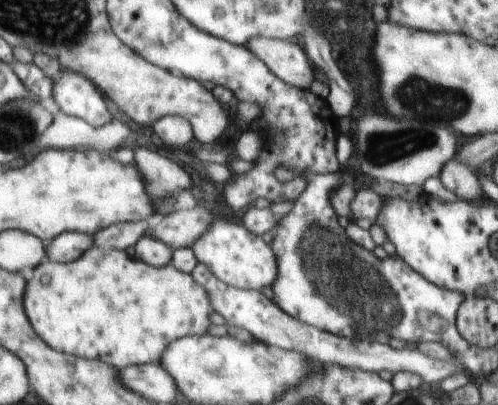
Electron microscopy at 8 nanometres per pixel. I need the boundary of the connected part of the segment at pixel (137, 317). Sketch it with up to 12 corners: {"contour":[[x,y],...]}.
{"contour":[[89,248],[41,262],[22,306],[47,346],[123,368],[208,334],[170,263]]}

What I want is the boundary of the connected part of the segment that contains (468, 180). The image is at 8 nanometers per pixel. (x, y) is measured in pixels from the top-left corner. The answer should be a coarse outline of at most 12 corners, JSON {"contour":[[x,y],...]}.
{"contour":[[449,160],[439,174],[457,198],[477,200],[477,178],[457,160]]}

